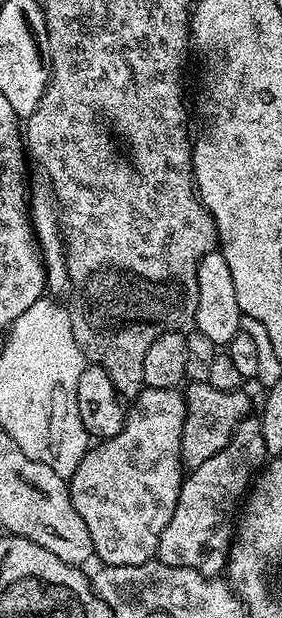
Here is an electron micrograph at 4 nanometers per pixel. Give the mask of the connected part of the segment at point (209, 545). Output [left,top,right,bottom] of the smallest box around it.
[156,418,266,576]

